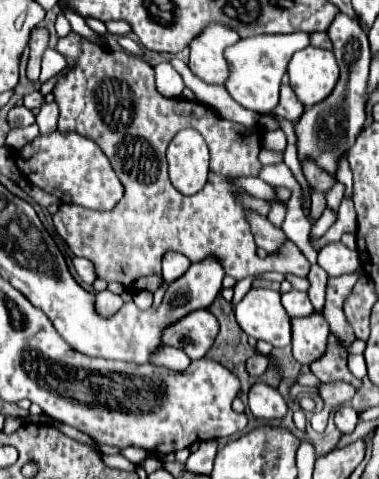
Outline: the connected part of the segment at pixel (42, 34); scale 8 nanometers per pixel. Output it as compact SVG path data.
M35 27L31 31L31 37L29 37L29 65L27 65L27 77L31 81L37 81L39 79L39 63L41 63L41 57L45 53L45 49L49 47L49 31L45 27Z

